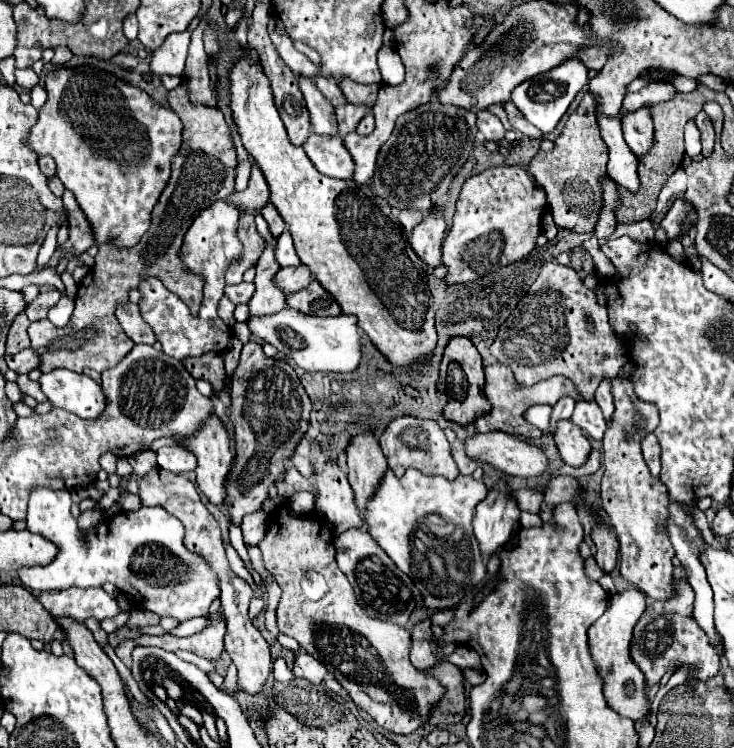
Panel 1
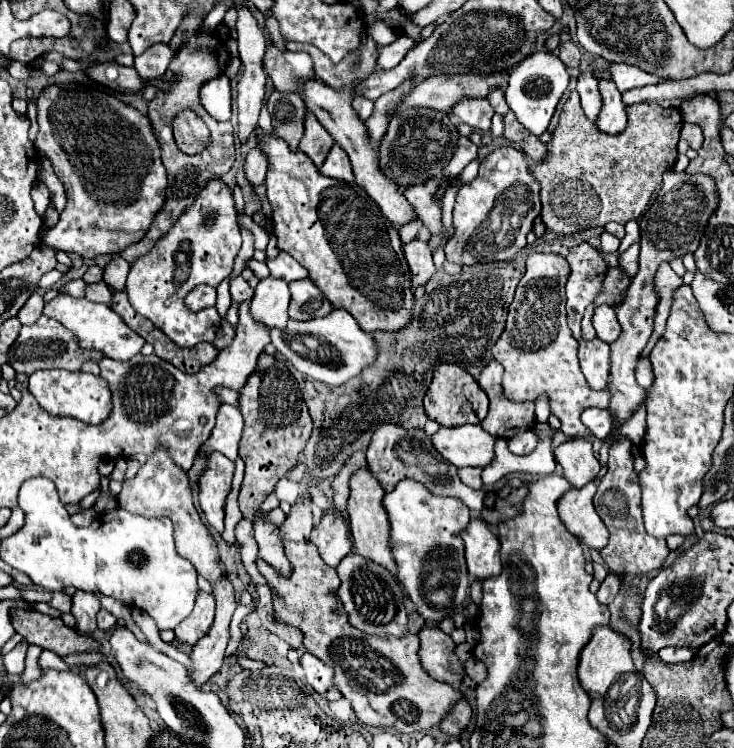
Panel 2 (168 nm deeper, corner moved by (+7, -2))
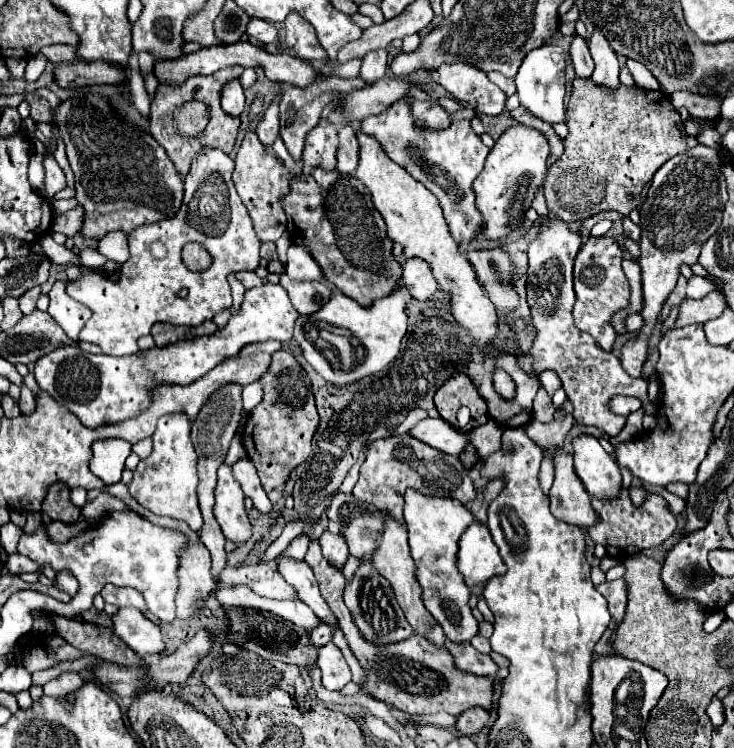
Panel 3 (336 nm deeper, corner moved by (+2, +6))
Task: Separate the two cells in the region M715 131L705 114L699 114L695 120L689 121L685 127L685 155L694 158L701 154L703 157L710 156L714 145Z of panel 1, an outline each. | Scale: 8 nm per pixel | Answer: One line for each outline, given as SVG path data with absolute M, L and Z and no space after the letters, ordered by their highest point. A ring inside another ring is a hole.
M702 113L697 115L693 121L696 123L698 130L700 130L702 148L701 155L703 157L710 156L710 153L712 153L713 150L715 135L712 122L707 115Z
M689 121L685 127L685 155L694 158L701 154L701 135L694 121Z

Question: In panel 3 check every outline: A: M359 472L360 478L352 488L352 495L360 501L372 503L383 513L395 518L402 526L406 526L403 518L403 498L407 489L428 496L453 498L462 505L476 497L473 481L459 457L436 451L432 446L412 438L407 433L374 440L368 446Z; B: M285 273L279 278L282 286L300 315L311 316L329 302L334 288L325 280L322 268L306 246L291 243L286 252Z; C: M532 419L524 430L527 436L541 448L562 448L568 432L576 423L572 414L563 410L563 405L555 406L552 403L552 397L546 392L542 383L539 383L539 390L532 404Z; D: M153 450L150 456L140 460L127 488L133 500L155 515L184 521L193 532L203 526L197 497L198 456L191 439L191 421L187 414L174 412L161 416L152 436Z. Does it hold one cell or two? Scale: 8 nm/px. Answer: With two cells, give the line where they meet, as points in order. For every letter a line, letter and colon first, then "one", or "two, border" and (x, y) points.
A: one
B: two, border (284, 273), (291, 279), (320, 280), (326, 283)
C: two, border (555, 406), (552, 417), (548, 422), (537, 422), (533, 419)
D: one

